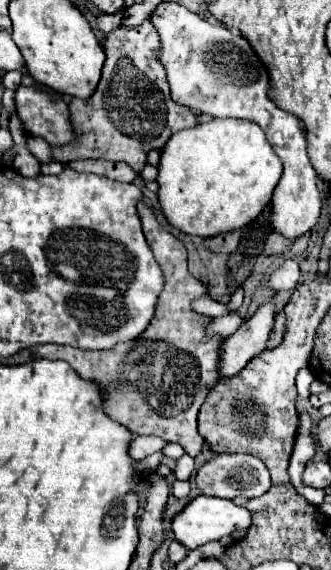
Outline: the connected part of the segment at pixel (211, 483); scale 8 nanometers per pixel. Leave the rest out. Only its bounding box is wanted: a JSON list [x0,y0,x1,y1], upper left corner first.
[196,454,270,498]

